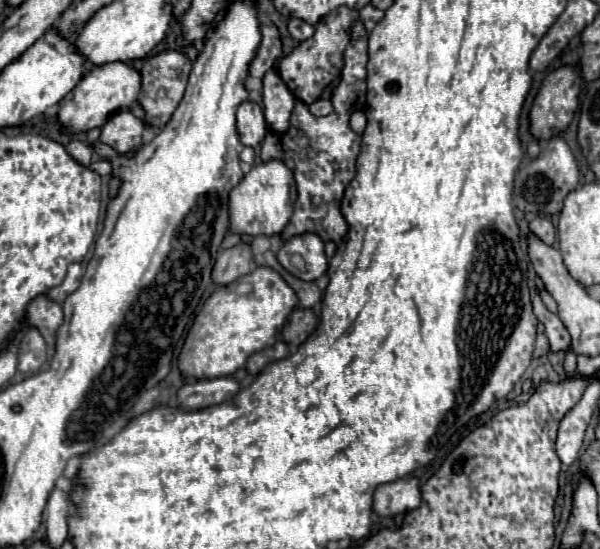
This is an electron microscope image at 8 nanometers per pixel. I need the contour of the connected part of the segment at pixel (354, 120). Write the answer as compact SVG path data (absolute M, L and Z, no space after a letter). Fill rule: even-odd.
M355 111L355 113L351 115L351 129L353 129L357 135L361 135L361 133L365 131L365 125L367 125L365 113L363 113L363 111Z

